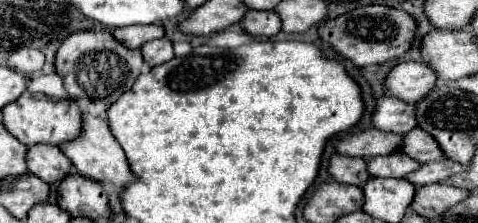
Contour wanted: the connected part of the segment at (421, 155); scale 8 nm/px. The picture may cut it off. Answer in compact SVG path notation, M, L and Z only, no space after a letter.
M415 128L415 130L411 130L409 134L405 134L401 150L403 150L407 156L411 156L411 158L415 158L417 162L421 162L421 164L433 162L433 160L443 160L443 158L445 158L445 156L443 156L443 150L441 150L439 144L437 144L437 140L435 140L431 134L423 132L421 128Z

